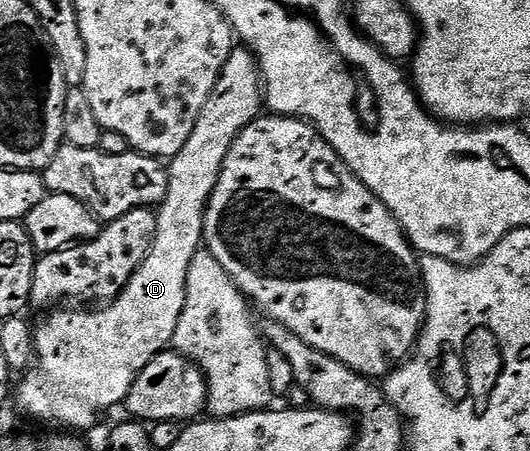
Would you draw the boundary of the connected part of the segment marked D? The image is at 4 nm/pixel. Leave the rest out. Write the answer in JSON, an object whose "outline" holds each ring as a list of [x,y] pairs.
{"outline":[[[236,46],[232,54],[228,54],[228,62],[224,62],[224,70],[220,70],[220,78],[208,94],[208,102],[204,102],[204,110],[200,110],[200,118],[196,118],[196,126],[192,126],[192,134],[188,134],[188,142],[180,149],[180,154],[169,157],[166,173],[168,174],[168,190],[161,204],[157,205],[156,234],[144,262],[132,274],[128,286],[105,306],[66,306],[61,310],[49,313],[47,320],[42,320],[34,328],[34,354],[36,367],[21,377],[22,385],[17,385],[16,400],[18,408],[26,416],[39,416],[42,420],[51,420],[54,424],[63,424],[63,429],[73,430],[82,434],[98,420],[101,412],[114,408],[125,401],[132,390],[136,378],[152,362],[156,356],[167,351],[174,339],[174,331],[180,322],[180,314],[186,309],[186,283],[188,282],[188,266],[192,266],[192,258],[203,247],[204,218],[206,207],[212,198],[212,190],[216,190],[216,182],[220,178],[220,170],[224,166],[224,158],[228,158],[228,150],[232,150],[232,142],[264,112],[264,81],[258,71],[258,59],[245,46]]]}

